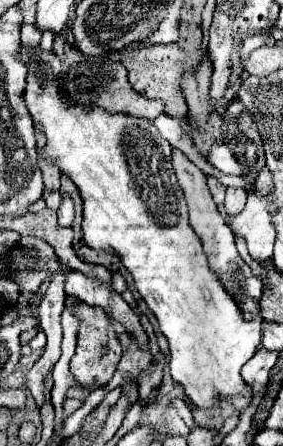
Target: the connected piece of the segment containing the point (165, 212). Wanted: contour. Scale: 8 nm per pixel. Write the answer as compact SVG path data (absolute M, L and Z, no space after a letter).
M21 45L21 51L19 51L19 59L27 65L27 85L25 85L25 91L23 91L23 99L25 99L25 105L33 117L33 123L39 125L45 133L45 147L41 149L41 157L45 161L51 161L57 165L57 169L67 175L75 187L79 189L79 195L83 199L83 241L87 247L91 249L99 249L99 251L107 251L107 253L113 253L121 259L121 263L125 265L125 269L131 273L133 281L135 281L135 289L139 291L139 295L145 299L147 307L153 311L153 315L157 317L159 321L159 329L161 333L167 337L169 341L169 367L171 367L171 377L181 383L185 387L185 393L189 397L189 401L195 405L195 407L201 407L201 409L213 409L217 405L219 399L227 397L227 395L245 395L251 391L251 387L243 381L241 377L241 367L255 355L257 351L257 345L259 345L259 339L261 339L261 319L255 317L253 321L245 321L243 313L239 311L239 305L235 303L235 299L225 291L219 275L211 273L209 265L207 265L207 257L203 253L203 247L201 247L201 241L199 237L195 237L195 231L191 229L189 221L187 221L187 205L185 205L185 197L183 197L183 189L179 187L177 183L177 177L175 177L175 171L173 171L173 149L169 145L167 139L161 137L161 133L157 131L157 127L151 123L151 121L143 121L141 117L127 117L125 113L105 113L103 109L99 107L81 107L81 105L73 105L61 91L59 91L59 75L61 75L61 61L55 53L45 53L39 45L29 49L25 45Z

